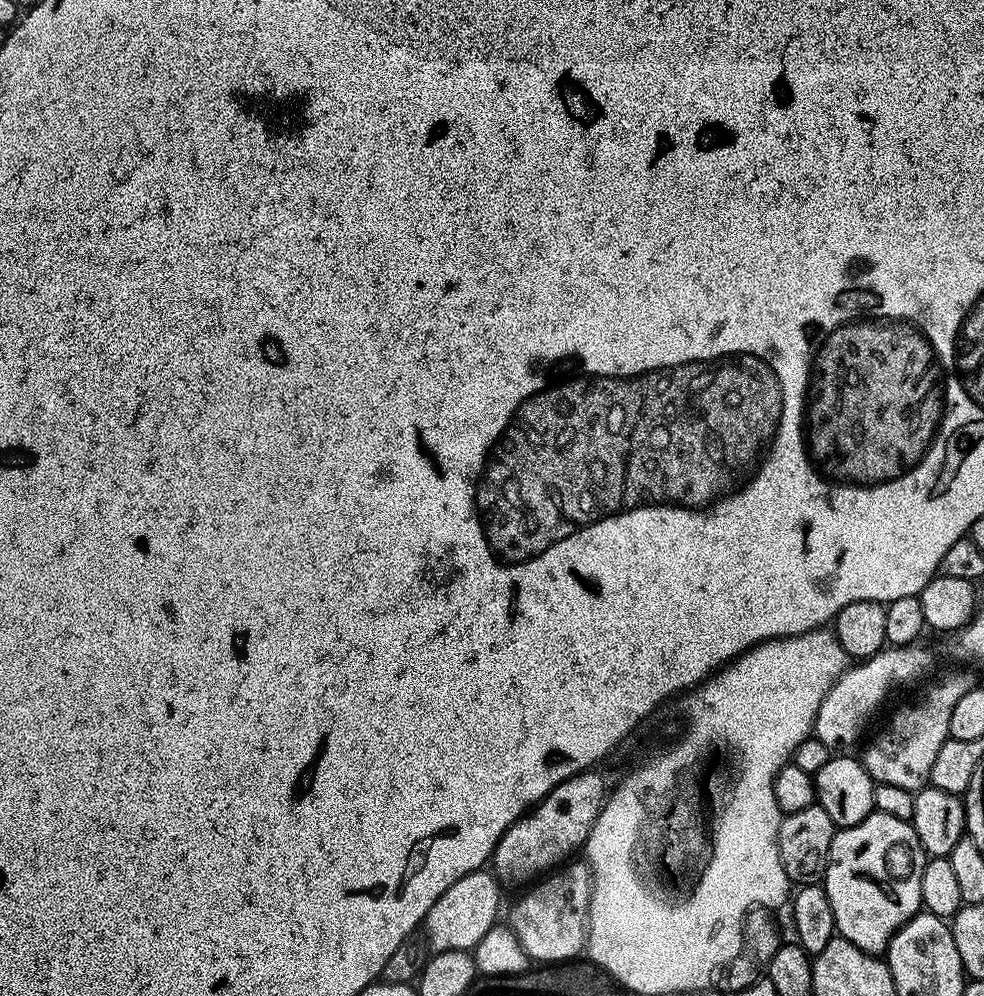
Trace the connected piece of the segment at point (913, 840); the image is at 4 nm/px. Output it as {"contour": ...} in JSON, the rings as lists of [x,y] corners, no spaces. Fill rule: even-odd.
{"contour":[[[873,810],[862,822],[836,831],[830,842],[822,885],[833,911],[835,931],[873,954],[885,951],[892,935],[921,911],[926,853],[911,823]]]}

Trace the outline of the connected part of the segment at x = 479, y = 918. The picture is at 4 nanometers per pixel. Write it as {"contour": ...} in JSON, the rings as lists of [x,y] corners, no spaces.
{"contour":[[[488,870],[471,872],[458,878],[458,882],[454,882],[454,886],[450,886],[450,890],[446,890],[446,894],[442,894],[434,906],[430,906],[428,917],[424,919],[422,932],[425,932],[423,935],[429,949],[433,953],[475,949],[476,944],[482,942],[482,934],[486,934],[486,930],[498,922],[499,916],[496,915],[500,912],[500,888],[501,881]]]}

